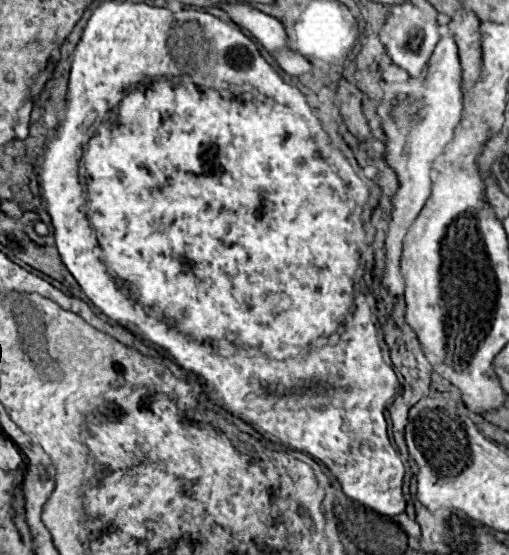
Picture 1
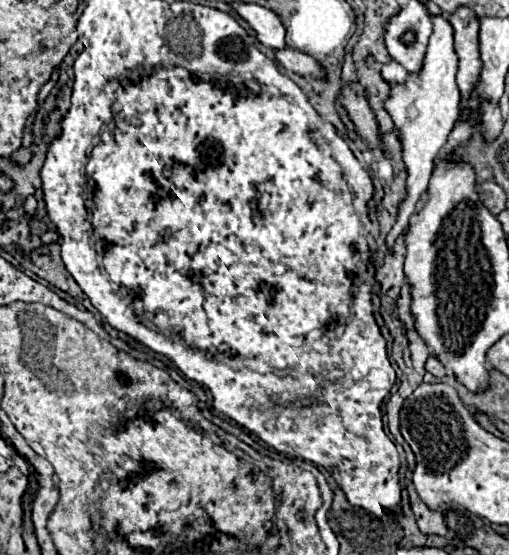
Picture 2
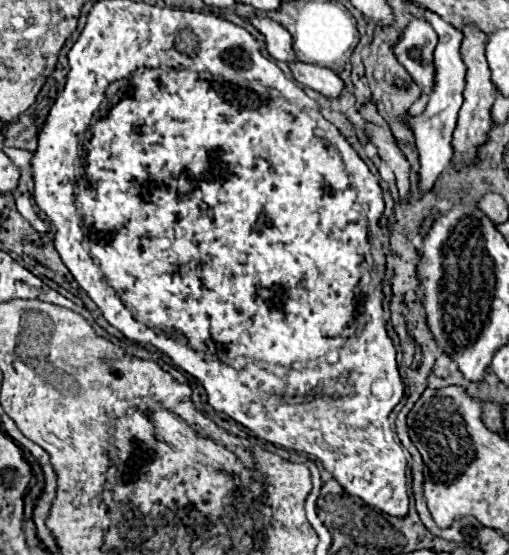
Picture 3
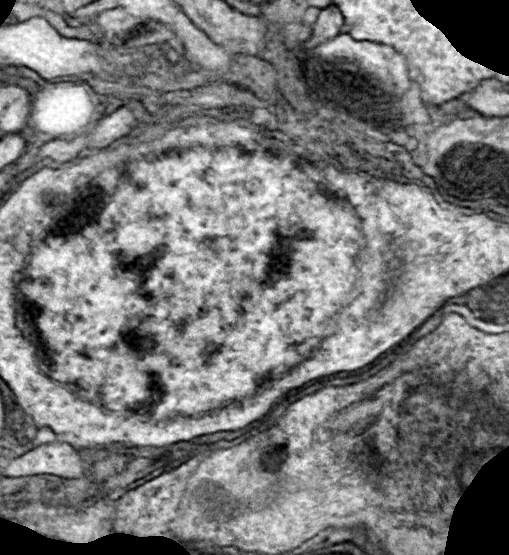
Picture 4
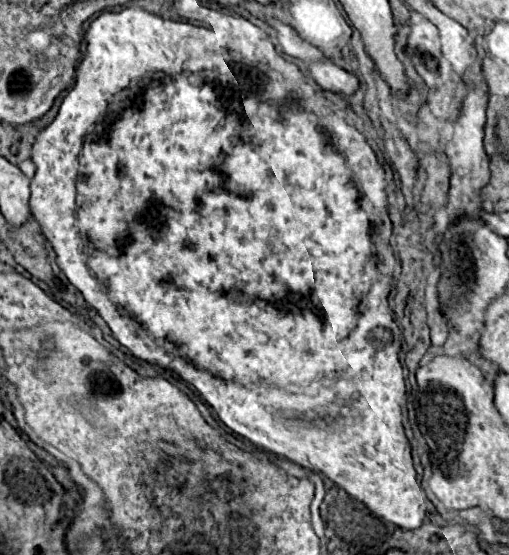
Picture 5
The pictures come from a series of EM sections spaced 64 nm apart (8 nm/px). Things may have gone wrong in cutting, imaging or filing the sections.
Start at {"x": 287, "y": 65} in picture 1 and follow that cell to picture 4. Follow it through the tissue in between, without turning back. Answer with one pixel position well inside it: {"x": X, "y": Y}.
{"x": 121, "y": 122}

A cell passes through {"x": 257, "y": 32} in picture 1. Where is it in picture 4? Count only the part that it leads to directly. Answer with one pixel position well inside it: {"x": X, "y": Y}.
{"x": 60, "y": 150}

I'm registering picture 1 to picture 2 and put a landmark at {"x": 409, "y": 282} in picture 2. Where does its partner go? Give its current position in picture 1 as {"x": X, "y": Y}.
{"x": 414, "y": 290}

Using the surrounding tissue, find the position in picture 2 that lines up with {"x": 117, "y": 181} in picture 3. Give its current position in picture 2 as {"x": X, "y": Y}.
{"x": 122, "y": 189}

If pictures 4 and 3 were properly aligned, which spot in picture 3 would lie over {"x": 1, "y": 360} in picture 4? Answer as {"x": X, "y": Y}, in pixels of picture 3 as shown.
{"x": 71, "y": 84}

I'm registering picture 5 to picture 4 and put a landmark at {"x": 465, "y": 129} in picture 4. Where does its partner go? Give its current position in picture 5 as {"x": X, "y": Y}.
{"x": 473, "y": 392}

